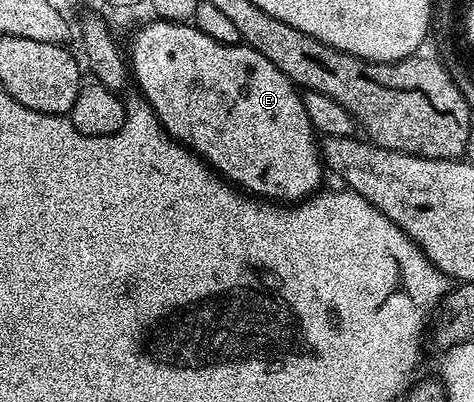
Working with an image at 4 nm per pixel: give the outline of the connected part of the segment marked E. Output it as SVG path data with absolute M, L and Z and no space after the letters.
M159 19L149 20L149 25L144 25L132 37L132 57L130 53L130 73L140 84L139 92L142 94L149 107L155 111L160 123L170 136L175 137L181 145L188 146L197 157L203 159L215 172L219 173L225 181L231 183L237 190L249 195L255 195L260 199L304 199L313 191L319 190L320 176L326 173L326 166L320 156L320 147L317 134L314 132L310 119L306 115L306 107L301 90L292 84L292 80L266 55L254 51L250 46L243 43L238 45L227 45L210 39L210 35L202 35L195 24L181 23L179 21L161 21Z

